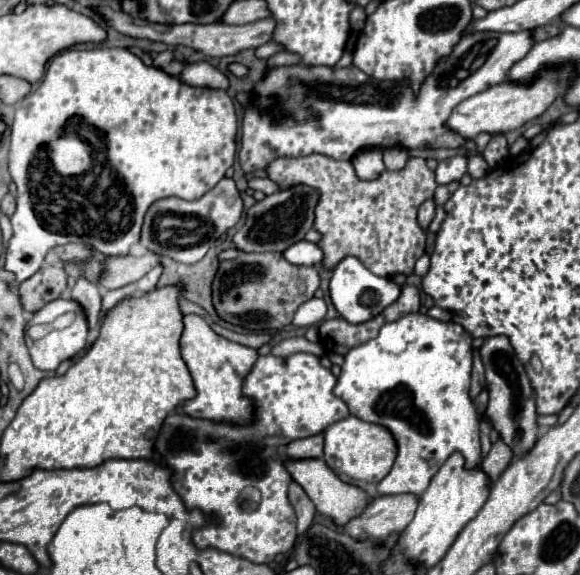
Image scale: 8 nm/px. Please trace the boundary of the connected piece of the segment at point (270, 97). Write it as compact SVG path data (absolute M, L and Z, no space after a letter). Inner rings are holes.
M532 30L514 32L514 34L472 32L472 36L462 36L462 40L456 44L450 58L438 62L434 72L426 78L418 98L414 98L408 84L380 82L366 76L354 66L340 68L340 70L330 68L330 66L304 66L304 64L272 68L254 86L254 94L258 94L258 102L246 108L244 132L242 132L242 154L238 152L240 166L244 172L256 172L260 168L266 168L272 160L276 160L276 156L310 156L312 152L324 152L324 156L332 156L336 160L352 160L352 156L358 150L370 148L370 146L372 148L404 146L408 150L462 148L466 144L466 138L462 138L460 134L452 132L446 126L446 120L452 114L452 108L456 108L456 104L460 104L462 100L490 86L506 82L508 68L512 68L512 64L516 64L520 56L526 56L532 44L534 44ZM272 104L278 104L278 112L268 112L260 116L260 108L270 108ZM276 116L280 118L278 124L272 122Z

